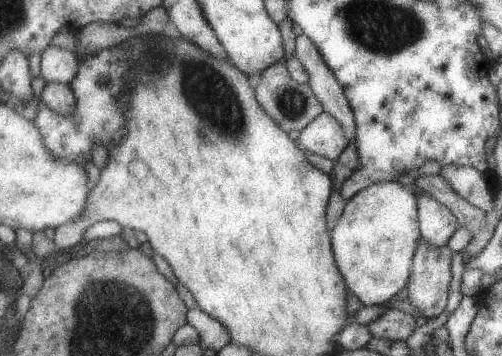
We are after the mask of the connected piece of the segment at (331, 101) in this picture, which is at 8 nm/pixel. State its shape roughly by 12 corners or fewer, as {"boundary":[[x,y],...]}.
{"boundary":[[308,36],[295,56],[324,110],[355,142],[355,116],[338,79]]}

